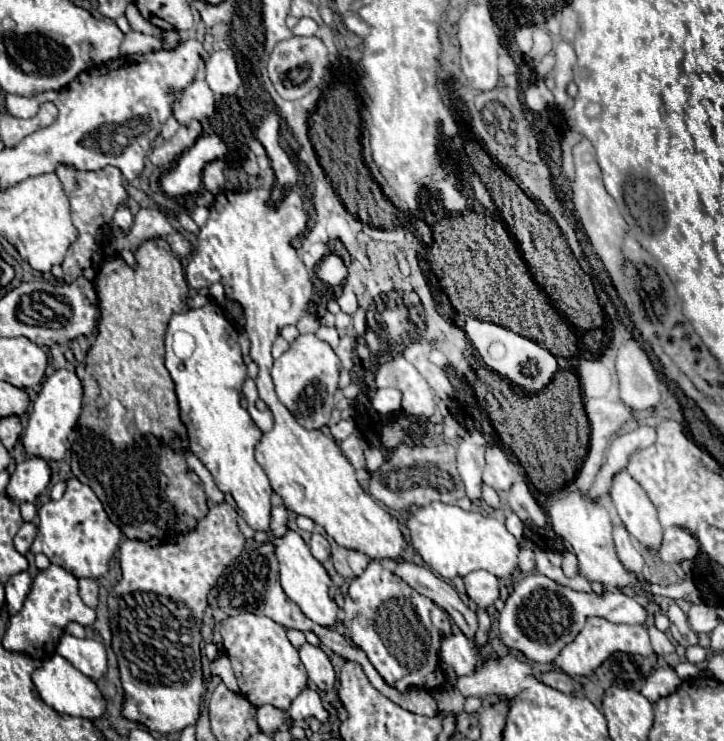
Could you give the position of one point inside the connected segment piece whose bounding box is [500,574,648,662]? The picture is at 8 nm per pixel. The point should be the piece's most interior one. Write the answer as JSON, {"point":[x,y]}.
{"point":[540,618]}

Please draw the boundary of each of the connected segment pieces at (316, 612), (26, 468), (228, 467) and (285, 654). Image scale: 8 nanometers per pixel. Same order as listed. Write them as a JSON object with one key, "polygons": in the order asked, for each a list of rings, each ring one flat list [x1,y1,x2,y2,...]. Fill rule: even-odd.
{"polygons":[[[288,530,286,536,272,538,270,542,276,546,276,558,278,558,278,564,280,564,280,582,282,582,282,588,284,588,286,596,292,602,296,602,296,606,312,622,316,622,320,626,326,626,326,628,334,628,336,622,338,622,338,604,334,602,336,586,330,580,326,568,310,554,308,544,294,530]],[[30,456,16,466,6,488,6,494,16,502,34,502,38,494,42,494,50,484,50,476,50,464,40,456]],[[212,302,198,310,174,314,166,332,166,368,176,384,180,418,188,430,192,454,212,472,216,486,224,494,234,496,244,520,254,530,268,530,272,488,268,476,254,458,254,448,262,438,262,430,240,404,242,384,248,374,238,339,237,328]],[[238,614,222,622,222,646,232,662,242,696,256,708,270,704,280,710,288,710,292,700,308,686,306,668,298,656,298,650,290,644,286,628,270,618,256,614]]]}

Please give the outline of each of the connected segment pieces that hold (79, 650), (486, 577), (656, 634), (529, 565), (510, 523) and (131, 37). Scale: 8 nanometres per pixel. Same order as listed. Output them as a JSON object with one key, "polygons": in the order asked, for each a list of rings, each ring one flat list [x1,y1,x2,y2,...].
{"polygons":[[[64,634,56,652,92,680,100,680,106,674,106,650,96,640,80,640,70,634]],[[476,570,464,576,464,584,466,584,470,600,480,610,486,610,498,598,498,578,494,574,488,574,486,570]],[[650,626,650,628,648,628,648,632,650,632,650,642,652,642,652,648,654,648,654,652,656,652,658,656,666,656,666,654,674,652,674,646,670,644,670,640,666,638,666,634,664,634,664,632,656,630,654,626]],[[522,548,518,560,520,560,520,570,522,570,522,572,528,574,528,572,534,572,534,570,536,570,536,562,534,562,534,552,532,552,532,550]],[[508,512,506,514,506,526,508,526,508,530,518,538,518,540,524,540,524,524,520,522,520,518,514,514,514,512]],[[130,30,130,32,124,36,124,40,122,40,120,56,128,56,128,54,136,54,136,52,138,52,138,54,144,54,144,52,160,50,160,48,162,48,162,44,160,44,158,38]]]}

